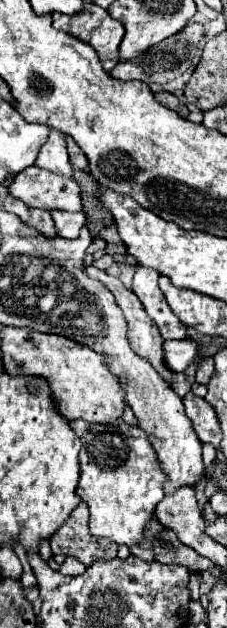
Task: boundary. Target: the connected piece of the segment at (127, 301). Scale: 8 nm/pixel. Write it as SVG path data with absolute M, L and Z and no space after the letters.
M93 265L85 267L85 273L93 279L101 281L115 295L115 301L119 303L119 307L121 307L121 311L127 319L127 325L129 325L127 337L129 337L131 349L139 357L145 357L153 365L153 369L157 369L161 373L161 377L165 377L165 381L171 383L177 373L173 373L171 369L165 369L163 349L161 349L165 339L161 337L161 331L153 323L153 319L149 319L149 315L145 313L139 297L133 291L125 289L125 285L117 277L111 277L111 275L107 275L105 271L99 271Z

